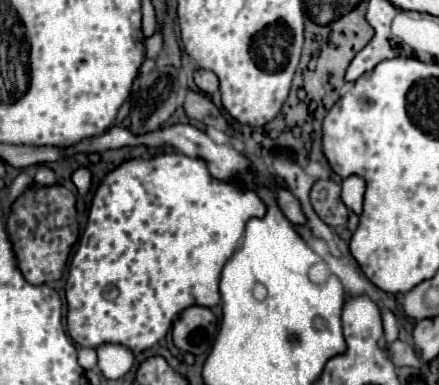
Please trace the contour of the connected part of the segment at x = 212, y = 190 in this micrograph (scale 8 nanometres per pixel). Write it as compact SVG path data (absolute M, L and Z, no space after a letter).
M169 153L169 155L157 155L149 161L145 159L133 159L127 161L123 165L119 165L115 171L111 171L103 183L99 185L93 203L91 203L91 211L89 211L89 221L85 227L85 233L81 235L79 241L79 249L75 251L73 259L71 259L71 267L69 267L69 279L65 285L67 291L67 331L71 335L71 339L79 345L79 347L99 347L103 343L119 343L129 347L131 351L139 353L143 349L153 347L157 341L161 341L167 331L173 325L173 319L185 311L191 305L203 305L203 307L215 307L219 303L219 277L221 277L221 269L225 265L225 261L229 261L229 257L235 253L239 239L243 237L245 231L245 223L251 217L263 217L267 213L265 203L259 199L259 195L255 191L249 189L241 189L235 183L223 183L217 181L209 175L209 169L205 165L205 161L201 159L191 159L185 157L183 153Z

